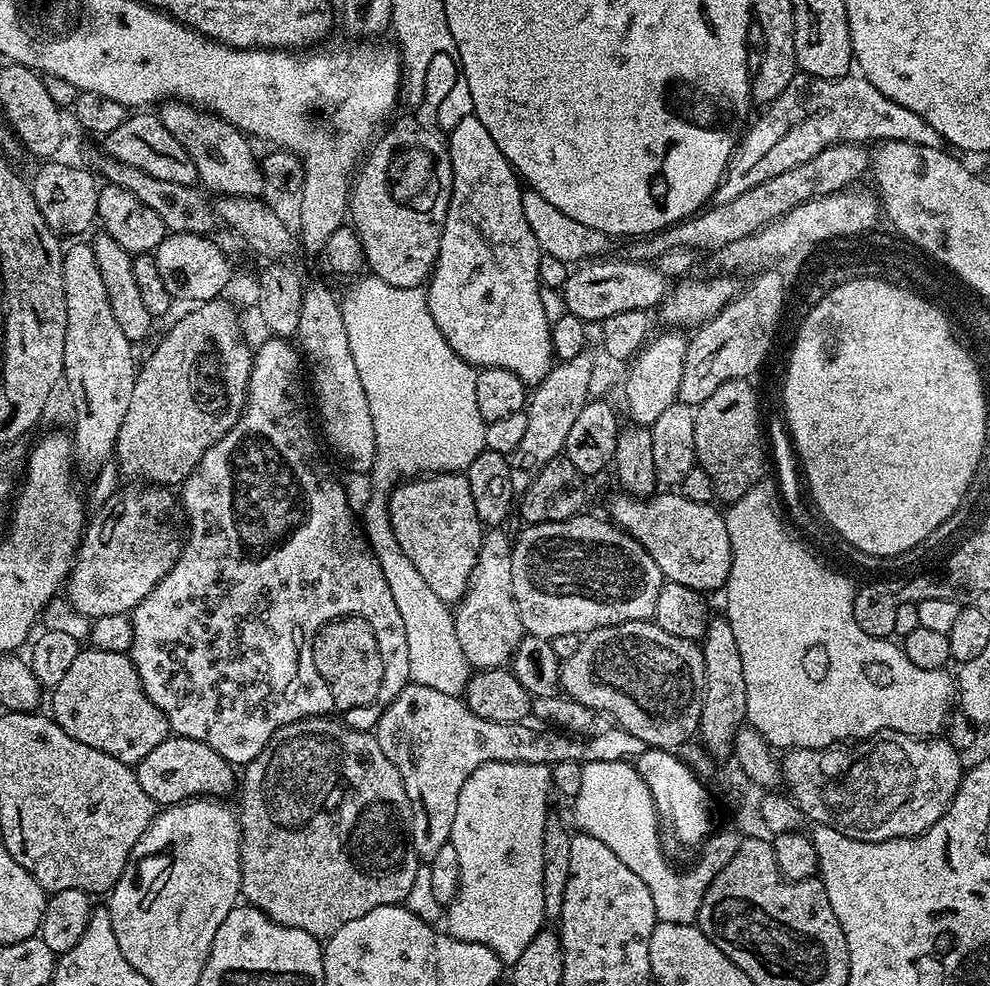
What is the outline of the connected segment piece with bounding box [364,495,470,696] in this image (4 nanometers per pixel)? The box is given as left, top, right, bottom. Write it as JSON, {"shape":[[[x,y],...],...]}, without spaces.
{"shape":[[[383,495],[369,502],[368,522],[365,522],[364,528],[371,550],[382,566],[382,574],[386,574],[390,595],[394,597],[394,603],[402,614],[402,622],[406,625],[406,642],[410,645],[411,683],[430,686],[430,690],[440,690],[442,694],[460,696],[470,679],[470,668],[462,654],[462,646],[458,646],[453,609],[443,604],[438,594],[426,586],[422,574],[414,570],[414,562],[410,562],[410,558],[402,552],[402,546],[394,536]]]}

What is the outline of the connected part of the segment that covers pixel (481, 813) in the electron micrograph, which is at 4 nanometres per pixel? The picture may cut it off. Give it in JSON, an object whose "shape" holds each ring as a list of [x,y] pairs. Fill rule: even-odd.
{"shape":[[[493,760],[490,764],[483,764],[481,768],[476,768],[474,774],[462,786],[462,794],[458,798],[458,814],[454,814],[454,830],[450,843],[454,850],[458,850],[458,866],[460,867],[460,889],[456,891],[456,896],[447,905],[448,908],[448,928],[447,935],[455,940],[470,942],[471,944],[481,944],[490,950],[500,959],[501,965],[511,966],[522,958],[522,950],[530,946],[530,938],[538,934],[546,924],[544,915],[544,903],[542,902],[542,834],[546,822],[550,819],[548,812],[548,792],[552,783],[552,770],[547,764],[511,764],[502,760]]]}

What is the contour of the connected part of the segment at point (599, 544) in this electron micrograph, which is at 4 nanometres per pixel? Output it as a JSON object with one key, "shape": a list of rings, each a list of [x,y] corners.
{"shape":[[[581,514],[562,522],[533,524],[525,527],[523,529],[525,532],[520,537],[515,537],[512,550],[514,602],[517,603],[518,614],[522,618],[522,626],[525,633],[529,636],[551,638],[558,634],[574,634],[575,632],[587,634],[593,632],[595,628],[605,628],[606,626],[614,626],[622,622],[652,620],[656,615],[658,594],[662,590],[662,586],[666,583],[658,562],[654,562],[654,558],[650,558],[648,551],[629,532],[624,531],[622,528],[617,528],[615,524],[609,522],[607,519],[604,519],[605,521],[599,520],[596,516],[588,515]]]}

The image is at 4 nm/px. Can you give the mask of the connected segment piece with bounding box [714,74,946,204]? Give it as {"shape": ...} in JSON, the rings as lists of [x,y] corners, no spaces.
{"shape":[[[798,74],[792,79],[790,86],[786,86],[786,90],[782,90],[782,94],[778,94],[778,98],[774,98],[774,102],[761,112],[764,113],[753,122],[752,129],[741,140],[739,138],[738,143],[733,147],[732,157],[728,159],[724,175],[720,177],[720,184],[716,188],[714,197],[716,204],[731,202],[734,198],[741,197],[751,187],[758,186],[759,183],[766,182],[776,175],[784,174],[796,166],[801,166],[802,163],[808,162],[820,151],[834,144],[866,142],[864,140],[872,140],[871,142],[905,140],[927,148],[944,148],[946,144],[944,137],[936,133],[934,126],[930,126],[926,118],[886,98],[882,90],[878,90],[860,74],[849,74],[837,80]]]}

